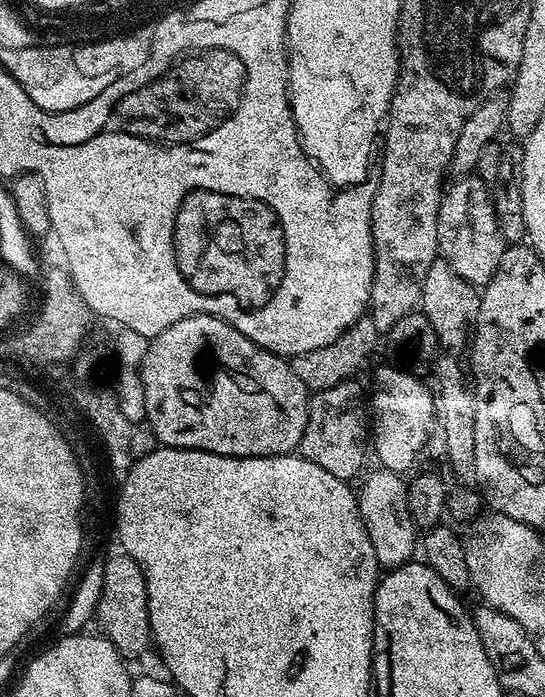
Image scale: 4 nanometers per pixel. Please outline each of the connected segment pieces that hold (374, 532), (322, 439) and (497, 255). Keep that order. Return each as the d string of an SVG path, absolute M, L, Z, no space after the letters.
M381 466L376 470L377 472L370 473L365 478L364 485L358 488L360 513L381 569L391 570L413 559L412 551L415 548L417 551L418 548L418 529L410 514L405 477Z
M355 379L344 380L336 386L328 387L324 391L311 395L308 405L307 428L303 431L299 453L307 460L321 466L339 480L351 481L361 470L366 452L368 456L368 441L370 438L370 424L368 421L368 400L365 387L362 388Z
M462 176L445 187L438 210L438 246L439 255L448 261L458 278L473 286L486 285L494 278L494 270L498 270L498 262L502 262L506 241L499 232L489 185L479 176Z

